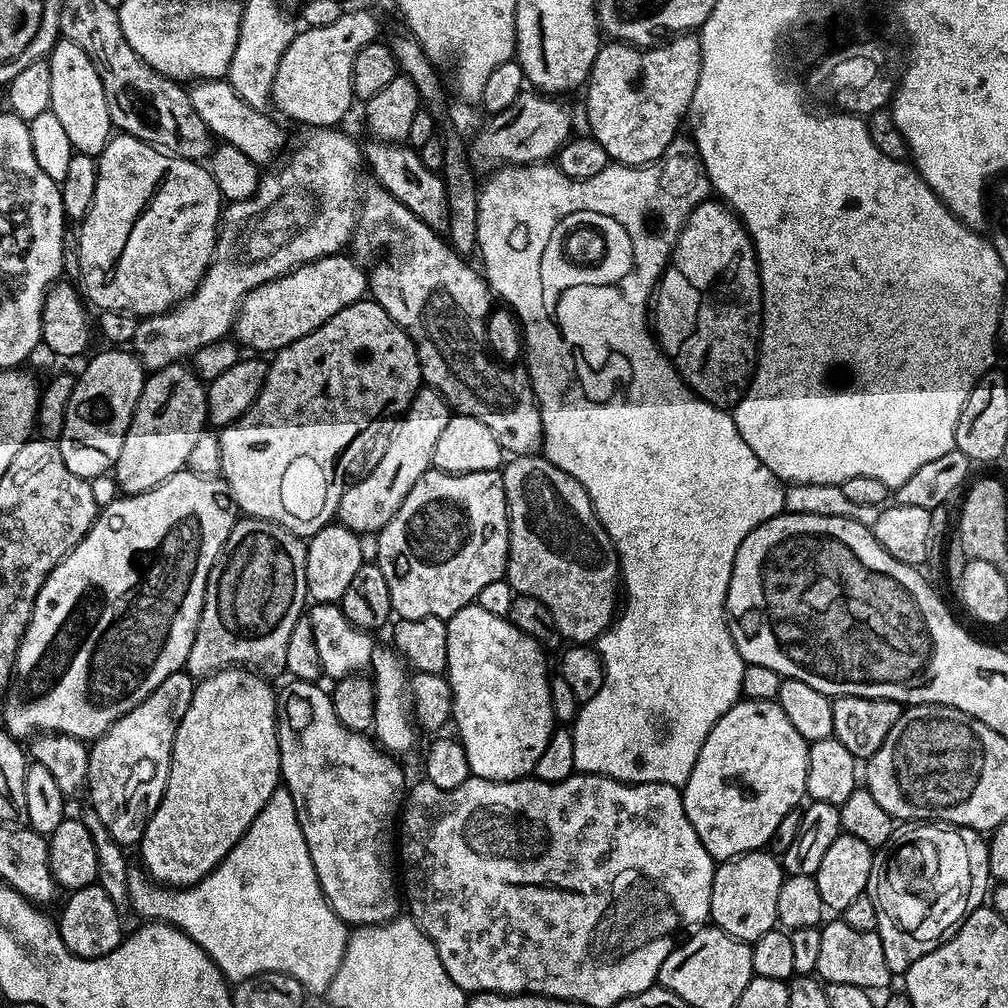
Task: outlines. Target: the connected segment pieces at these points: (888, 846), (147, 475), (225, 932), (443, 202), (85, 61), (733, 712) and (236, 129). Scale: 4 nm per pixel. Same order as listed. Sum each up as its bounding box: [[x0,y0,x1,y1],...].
[[871,822,990,974],[114,362,208,496],[128,786,350,994],[362,138,448,234],[46,38,114,157],[682,699,809,861],[187,79,283,165]]

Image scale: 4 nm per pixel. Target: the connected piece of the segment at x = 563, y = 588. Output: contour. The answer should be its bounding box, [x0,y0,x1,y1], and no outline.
[502,454,620,645]

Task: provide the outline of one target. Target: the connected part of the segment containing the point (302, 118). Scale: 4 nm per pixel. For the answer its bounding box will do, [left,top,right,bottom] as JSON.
[271,11,380,128]

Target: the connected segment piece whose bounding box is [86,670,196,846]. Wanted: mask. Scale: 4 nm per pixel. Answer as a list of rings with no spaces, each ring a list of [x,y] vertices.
[[[187,671],[170,674],[162,686],[158,686],[134,710],[130,710],[110,730],[106,730],[96,740],[91,741],[88,757],[87,795],[92,795],[90,806],[102,818],[106,830],[118,843],[136,846],[144,832],[144,823],[151,816],[153,808],[164,793],[168,781],[168,771],[172,761],[174,734],[196,684]]]

